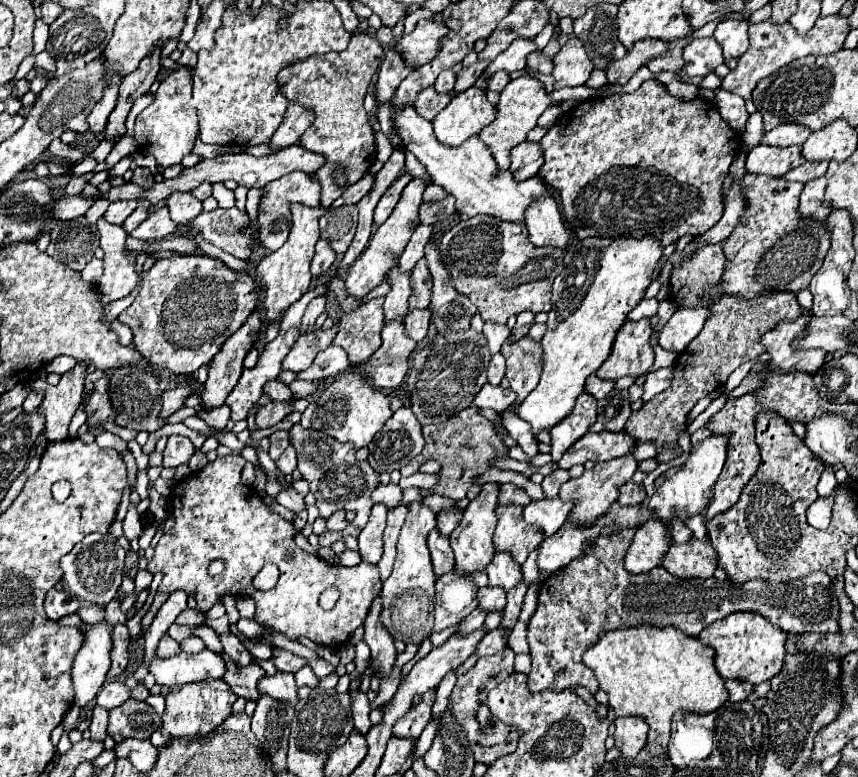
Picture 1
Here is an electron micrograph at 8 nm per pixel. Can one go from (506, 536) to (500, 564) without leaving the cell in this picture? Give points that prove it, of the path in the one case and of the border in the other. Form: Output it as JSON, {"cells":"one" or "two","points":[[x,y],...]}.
{"cells":"two","points":[[496,552],[505,552],[506,554],[509,554],[517,563],[519,563],[519,565],[521,565]]}

